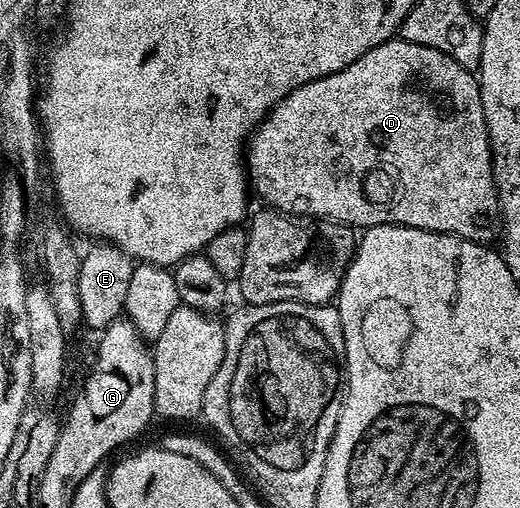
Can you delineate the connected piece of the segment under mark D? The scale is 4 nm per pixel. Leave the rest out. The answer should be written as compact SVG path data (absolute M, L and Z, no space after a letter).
M392 39L373 47L373 51L365 51L365 55L349 63L349 67L333 75L313 79L313 83L305 83L297 87L289 95L285 95L281 103L277 103L268 111L267 117L251 134L245 150L245 164L254 196L256 193L263 200L264 206L293 217L340 221L342 225L352 227L404 225L434 233L451 233L454 237L464 237L480 243L494 242L494 237L496 240L501 233L499 192L493 175L491 144L485 127L485 111L481 107L479 78L472 70L461 67L457 59L449 59L449 55L441 51L433 51L433 47L421 47L417 43Z

